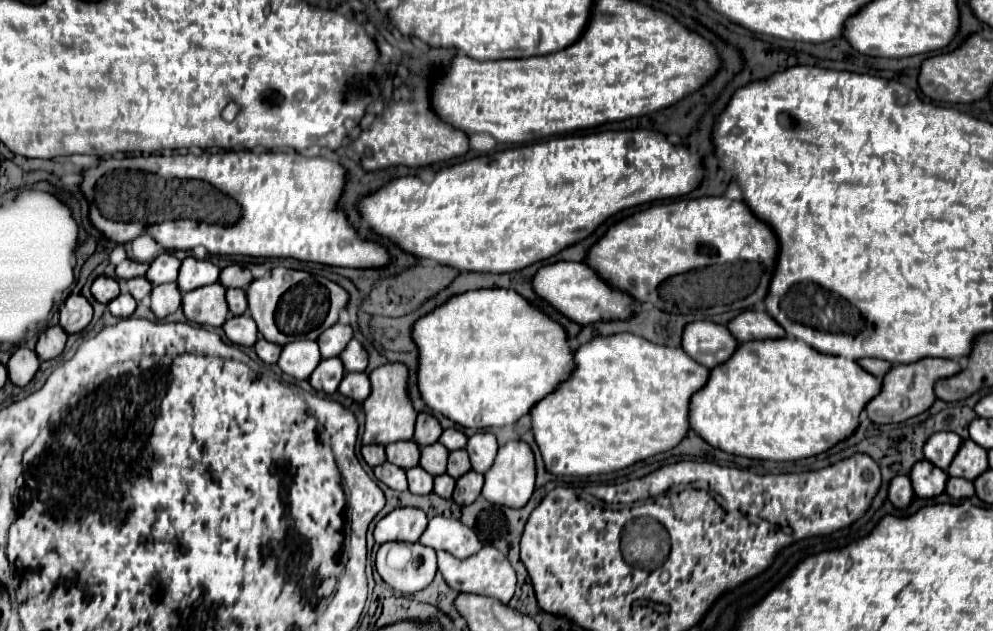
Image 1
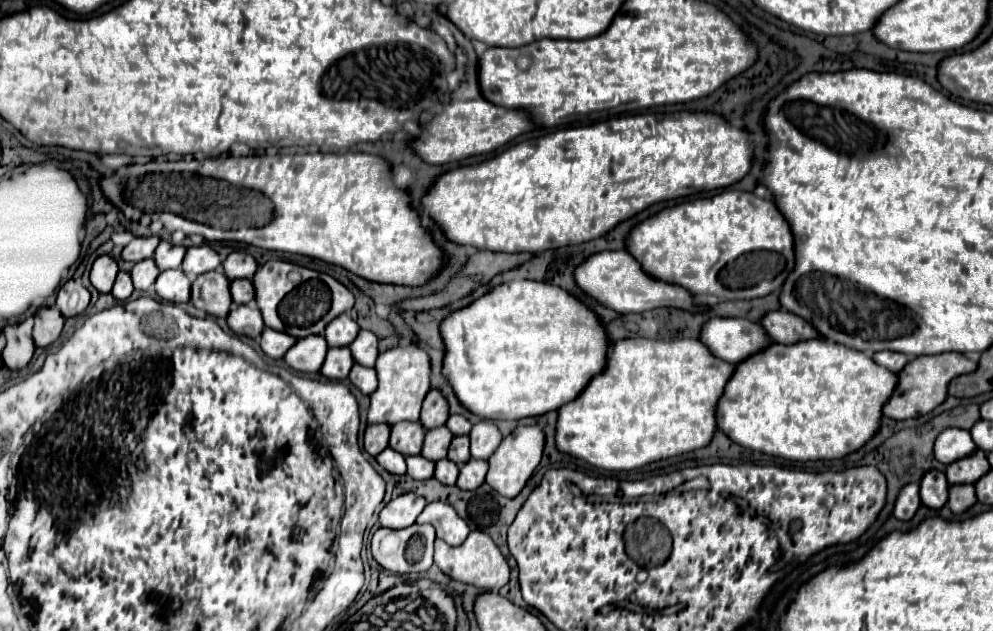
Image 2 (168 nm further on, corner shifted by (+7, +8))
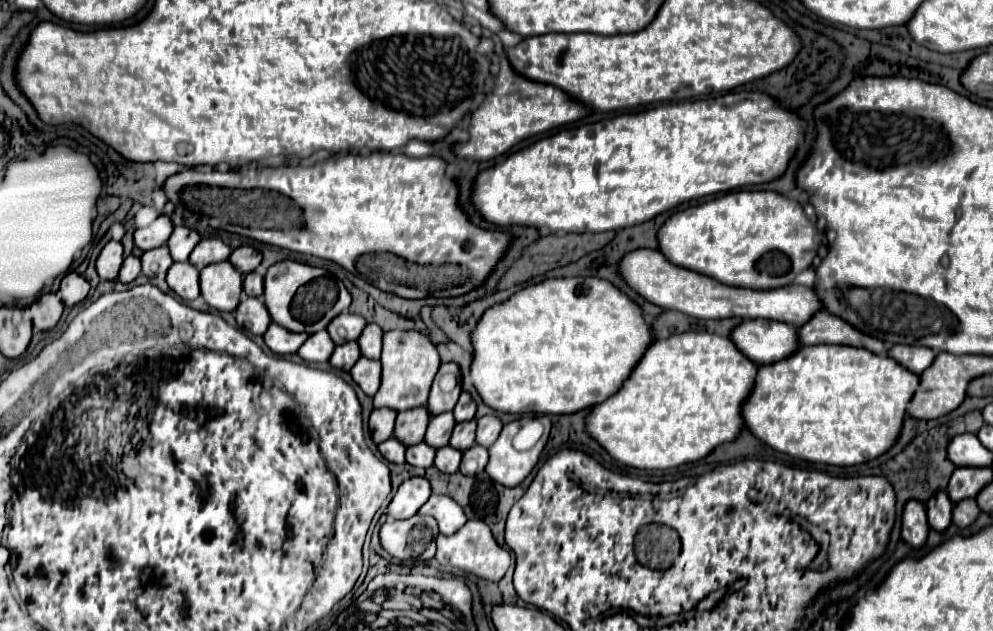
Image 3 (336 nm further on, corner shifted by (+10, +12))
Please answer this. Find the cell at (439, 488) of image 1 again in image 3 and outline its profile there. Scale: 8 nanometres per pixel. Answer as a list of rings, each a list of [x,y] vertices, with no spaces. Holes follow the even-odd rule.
[[[443,446],[441,450],[437,450],[435,456],[435,466],[445,472],[445,474],[453,474],[459,470],[459,462],[461,462],[461,452],[453,450],[451,446]]]

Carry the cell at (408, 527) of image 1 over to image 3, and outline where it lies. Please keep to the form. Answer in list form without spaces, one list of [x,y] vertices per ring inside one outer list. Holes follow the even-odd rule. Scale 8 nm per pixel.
[[[421,476],[409,478],[399,486],[397,494],[393,496],[389,504],[389,512],[397,520],[409,518],[419,512],[419,508],[429,500],[429,496],[431,496],[431,484],[427,478]]]

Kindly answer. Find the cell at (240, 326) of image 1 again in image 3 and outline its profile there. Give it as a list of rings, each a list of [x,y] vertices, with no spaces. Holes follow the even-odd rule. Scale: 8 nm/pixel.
[[[245,296],[241,300],[241,304],[235,310],[235,318],[237,318],[239,328],[249,330],[253,334],[265,334],[265,330],[271,324],[271,318],[263,300],[253,298],[253,296]]]

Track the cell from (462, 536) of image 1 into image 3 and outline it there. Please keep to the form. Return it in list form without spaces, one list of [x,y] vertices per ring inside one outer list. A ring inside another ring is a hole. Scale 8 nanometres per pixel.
[[[431,494],[431,498],[421,506],[419,514],[433,516],[439,524],[441,534],[453,534],[467,522],[461,506],[457,506],[453,498],[441,496],[441,494]]]

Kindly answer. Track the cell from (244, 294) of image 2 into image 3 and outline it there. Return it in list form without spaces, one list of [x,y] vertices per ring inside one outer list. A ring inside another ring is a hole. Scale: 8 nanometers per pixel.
[[[257,272],[247,274],[243,288],[245,288],[245,294],[247,294],[247,296],[257,296],[257,298],[261,298],[261,296],[263,296],[263,276],[257,274]]]

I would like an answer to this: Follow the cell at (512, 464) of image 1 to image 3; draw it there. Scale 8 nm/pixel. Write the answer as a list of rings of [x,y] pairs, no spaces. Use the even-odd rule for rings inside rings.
[[[513,420],[513,422],[505,424],[499,438],[489,448],[489,464],[487,464],[485,472],[495,482],[501,482],[503,486],[509,486],[509,488],[521,484],[523,478],[535,468],[539,454],[541,454],[545,442],[547,442],[547,434],[545,434],[531,450],[525,450],[525,452],[515,450],[511,446],[511,440],[519,432],[523,422],[525,420]]]

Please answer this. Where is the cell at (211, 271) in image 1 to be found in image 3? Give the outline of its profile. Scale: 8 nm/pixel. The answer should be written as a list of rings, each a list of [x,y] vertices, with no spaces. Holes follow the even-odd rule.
[[[203,238],[191,252],[189,262],[197,268],[205,268],[213,262],[227,260],[229,256],[231,256],[231,248],[225,242],[221,242],[219,238]]]

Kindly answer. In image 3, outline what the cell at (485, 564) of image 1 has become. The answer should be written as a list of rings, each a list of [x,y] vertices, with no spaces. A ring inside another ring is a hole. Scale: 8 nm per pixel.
[[[475,518],[467,520],[465,526],[459,528],[451,536],[439,534],[435,558],[443,566],[455,566],[459,570],[467,570],[467,572],[473,572],[473,574],[477,574],[485,580],[491,580],[491,582],[499,582],[511,564],[511,554],[495,542],[489,526],[485,526],[485,522],[477,522]]]

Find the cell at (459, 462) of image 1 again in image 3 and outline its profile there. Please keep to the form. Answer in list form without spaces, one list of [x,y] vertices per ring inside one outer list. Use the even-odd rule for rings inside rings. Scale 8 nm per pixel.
[[[469,420],[469,422],[459,422],[453,430],[453,436],[451,436],[451,442],[449,446],[457,448],[457,450],[467,450],[475,444],[475,430],[477,430],[477,420]]]

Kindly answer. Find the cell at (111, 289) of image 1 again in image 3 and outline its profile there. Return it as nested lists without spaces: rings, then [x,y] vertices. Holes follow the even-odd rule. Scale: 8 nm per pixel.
[[[107,242],[97,258],[97,272],[101,280],[115,280],[123,264],[123,246],[121,242]]]

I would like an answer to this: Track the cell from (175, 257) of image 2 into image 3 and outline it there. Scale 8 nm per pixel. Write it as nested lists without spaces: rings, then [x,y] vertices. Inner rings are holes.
[[[185,226],[175,228],[175,232],[171,234],[169,244],[167,244],[171,254],[173,254],[173,260],[175,262],[189,260],[189,254],[199,244],[199,240],[201,240],[201,236],[199,236],[197,230],[191,230],[191,228],[185,228]]]

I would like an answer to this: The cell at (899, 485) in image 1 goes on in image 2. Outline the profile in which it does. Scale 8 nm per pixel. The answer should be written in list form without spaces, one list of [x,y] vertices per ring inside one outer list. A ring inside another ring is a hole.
[[[906,484],[900,488],[896,502],[894,502],[894,516],[898,520],[910,520],[914,512],[920,506],[920,494],[918,494],[918,484]]]

